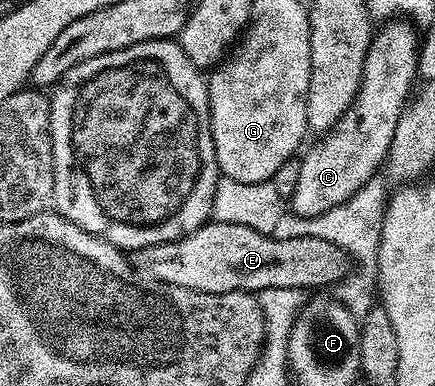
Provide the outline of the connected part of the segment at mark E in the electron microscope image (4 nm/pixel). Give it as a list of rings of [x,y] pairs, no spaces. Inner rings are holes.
[[[213,219],[207,221],[205,225],[201,225],[196,231],[185,233],[180,239],[135,249],[132,253],[132,264],[135,270],[141,271],[147,278],[163,281],[176,287],[188,287],[188,291],[200,291],[201,293],[240,291],[258,295],[272,289],[299,291],[318,289],[321,285],[336,284],[342,276],[345,278],[351,272],[351,270],[349,271],[350,263],[352,264],[351,255],[342,246],[328,243],[328,239],[271,235],[252,231],[252,227],[244,227],[240,223],[224,223]]]

